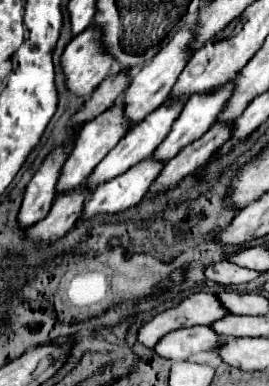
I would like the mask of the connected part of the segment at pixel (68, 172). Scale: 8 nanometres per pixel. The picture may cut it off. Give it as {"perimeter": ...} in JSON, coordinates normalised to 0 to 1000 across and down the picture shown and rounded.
{"perimeter":[[[431,262],[409,282],[394,282],[387,293],[372,293],[364,303],[349,303],[342,313],[320,319],[312,334],[297,334],[275,396],[260,396],[260,417],[245,417],[245,438],[230,438],[230,469],[216,469],[216,500],[230,490],[253,490],[260,479],[305,479],[349,443],[349,433],[401,402],[401,391],[416,381],[439,376],[439,365],[483,339],[483,319],[461,288],[461,267]]]}

